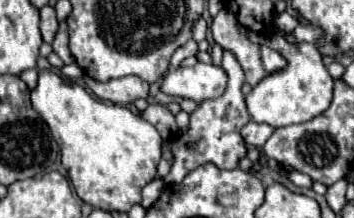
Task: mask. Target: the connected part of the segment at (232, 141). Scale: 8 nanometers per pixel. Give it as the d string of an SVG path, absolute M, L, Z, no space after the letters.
M225 51L223 53L223 65L221 65L229 77L225 95L217 97L217 99L207 99L203 101L197 111L191 113L191 125L189 131L183 135L177 135L173 139L173 153L175 153L175 163L169 171L169 175L165 177L165 183L181 183L183 177L187 173L191 173L195 167L203 165L203 163L213 163L219 169L235 169L239 157L243 157L247 153L245 143L239 135L239 129L251 121L247 107L245 107L245 97L241 93L241 87L245 83L245 75L241 65L237 63L237 59Z

